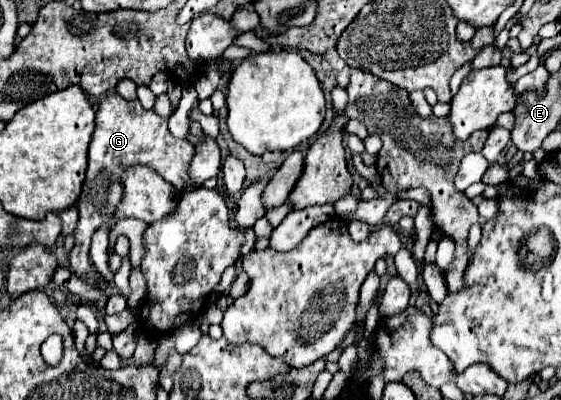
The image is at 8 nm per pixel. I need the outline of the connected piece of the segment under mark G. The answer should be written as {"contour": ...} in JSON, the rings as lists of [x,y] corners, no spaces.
{"contour":[[[110,93],[102,99],[100,109],[96,113],[96,129],[90,141],[90,155],[88,155],[88,171],[86,171],[86,181],[82,187],[82,195],[76,203],[78,207],[78,227],[74,231],[74,247],[68,253],[68,263],[70,263],[70,271],[76,273],[78,277],[86,277],[90,273],[92,267],[92,257],[90,257],[90,241],[92,235],[96,233],[96,229],[100,225],[114,225],[114,213],[122,201],[122,179],[120,175],[124,173],[126,167],[134,167],[134,165],[142,165],[142,167],[150,167],[154,169],[164,181],[168,181],[170,185],[174,185],[178,191],[190,191],[194,189],[194,181],[190,181],[188,169],[190,169],[190,157],[194,157],[194,145],[186,139],[176,139],[170,131],[168,131],[168,117],[160,117],[156,115],[154,109],[142,109],[140,101],[128,101],[124,97],[120,97],[118,93]]]}

